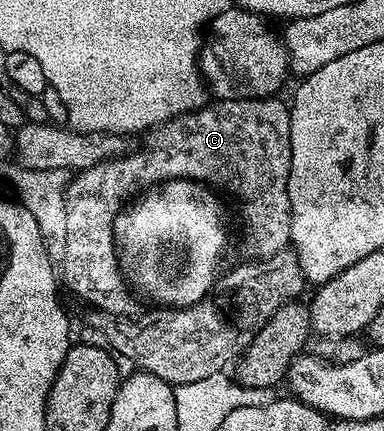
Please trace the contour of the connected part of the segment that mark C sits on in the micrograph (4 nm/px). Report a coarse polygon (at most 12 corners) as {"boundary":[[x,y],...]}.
{"boundary":[[221,98],[79,171],[62,282],[129,313],[123,198],[193,178],[236,201],[244,258],[292,241],[291,109]]}

